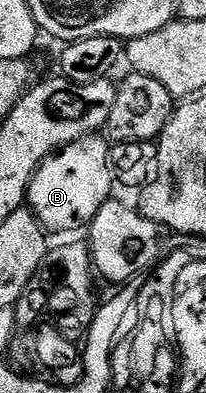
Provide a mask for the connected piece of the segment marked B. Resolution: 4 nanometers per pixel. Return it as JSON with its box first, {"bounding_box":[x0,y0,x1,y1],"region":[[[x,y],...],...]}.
{"bounding_box":[26,135,116,234],"region":[[[99,135],[82,137],[77,139],[77,143],[69,143],[41,162],[27,189],[26,204],[44,230],[52,234],[71,233],[82,225],[83,228],[90,226],[97,211],[112,200],[111,188],[116,188],[116,185],[115,175],[111,172],[108,142]]]}

